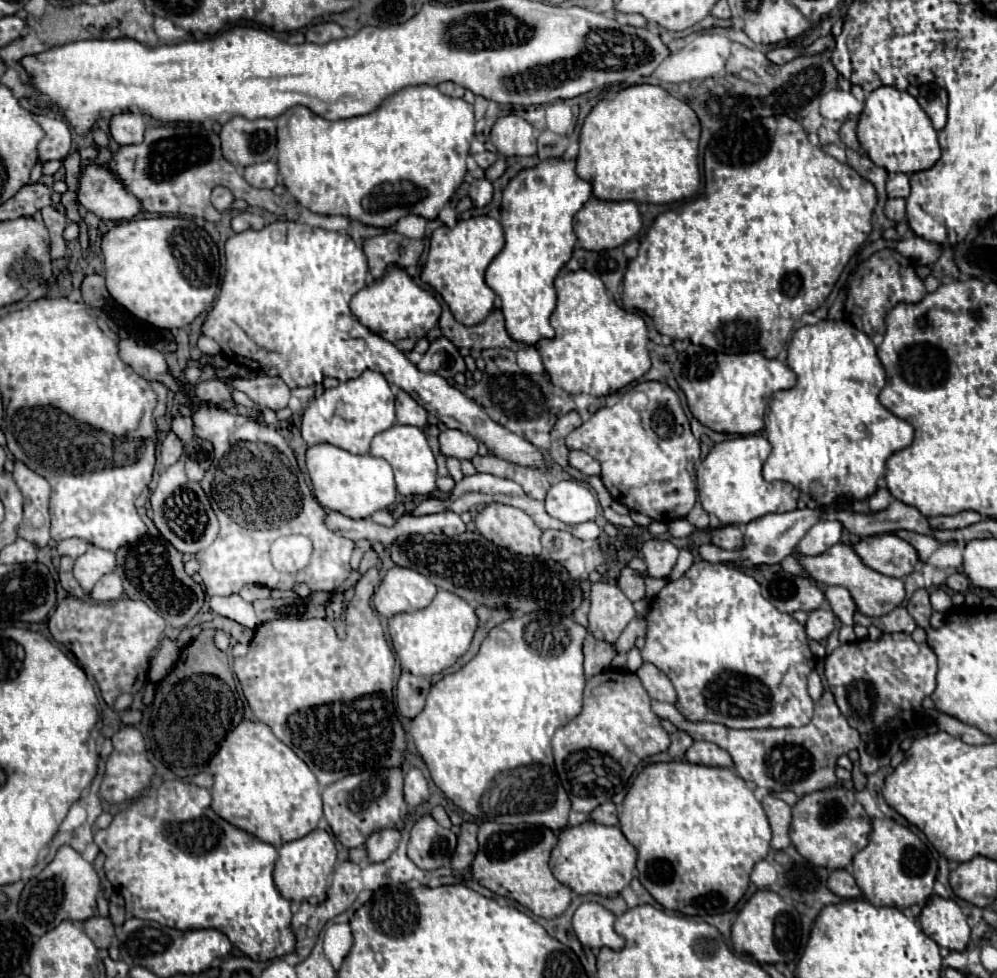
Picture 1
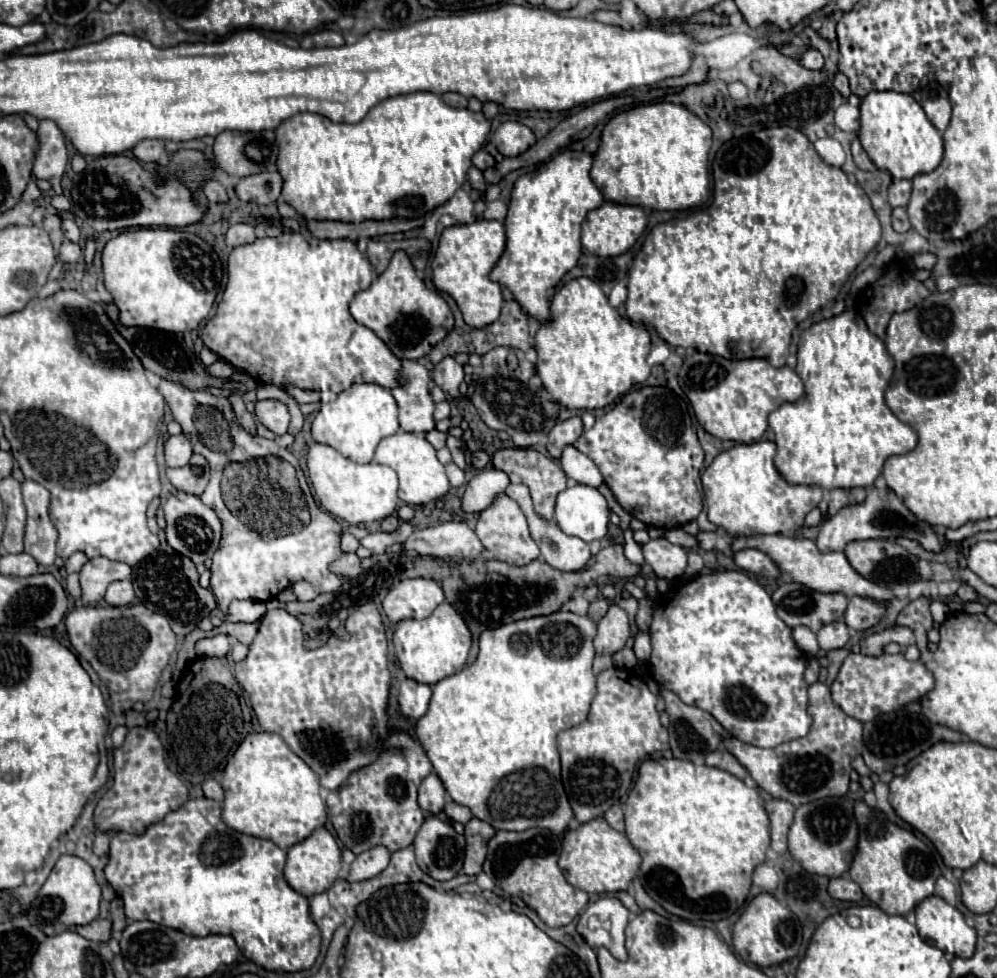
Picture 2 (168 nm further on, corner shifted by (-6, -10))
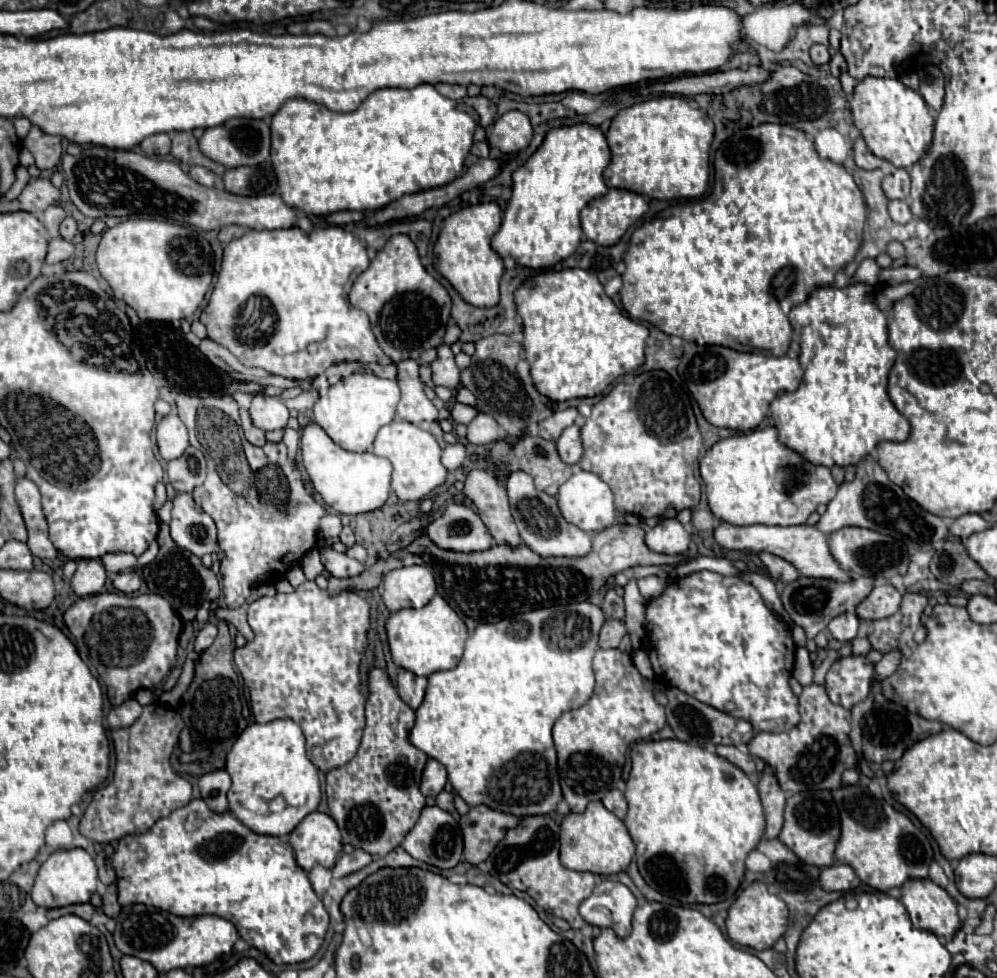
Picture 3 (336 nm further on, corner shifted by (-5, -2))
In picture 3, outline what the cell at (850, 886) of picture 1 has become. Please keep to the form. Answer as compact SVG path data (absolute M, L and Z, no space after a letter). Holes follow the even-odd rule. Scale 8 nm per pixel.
M834 863L830 867L822 867L820 885L824 891L854 891L860 885L860 879L852 867Z

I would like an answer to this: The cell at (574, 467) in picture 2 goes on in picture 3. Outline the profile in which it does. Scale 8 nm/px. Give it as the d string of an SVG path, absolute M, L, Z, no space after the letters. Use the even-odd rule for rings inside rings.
M574 423L564 429L564 433L556 441L558 453L564 463L576 465L582 457L582 439L580 439L580 427Z

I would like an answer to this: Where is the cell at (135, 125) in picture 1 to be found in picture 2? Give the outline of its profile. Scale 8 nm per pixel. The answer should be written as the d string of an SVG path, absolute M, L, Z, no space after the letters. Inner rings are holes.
M145 139L133 147L133 155L145 163L157 163L163 157L163 151L163 141L159 139Z

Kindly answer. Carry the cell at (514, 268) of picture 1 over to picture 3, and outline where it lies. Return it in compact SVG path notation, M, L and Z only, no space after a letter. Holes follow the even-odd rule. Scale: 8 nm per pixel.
M578 123L550 129L536 153L512 173L512 197L502 227L492 237L492 249L530 269L548 269L570 257L582 237L578 217L582 207L608 191L602 173L610 159L612 153L600 127Z

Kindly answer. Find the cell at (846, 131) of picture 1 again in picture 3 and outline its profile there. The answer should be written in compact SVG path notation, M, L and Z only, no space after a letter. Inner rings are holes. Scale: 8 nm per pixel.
M858 139L856 145L854 145L854 161L858 167L866 169L866 171L872 171L872 169L878 169L882 165L882 159L878 159L874 153L868 151L864 139Z

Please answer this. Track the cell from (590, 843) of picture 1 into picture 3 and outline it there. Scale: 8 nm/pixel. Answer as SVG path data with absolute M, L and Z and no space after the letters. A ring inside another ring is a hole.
M590 801L584 813L568 813L560 825L560 861L574 871L590 871L596 875L614 875L626 871L634 857L634 843L626 825L610 813L600 801Z

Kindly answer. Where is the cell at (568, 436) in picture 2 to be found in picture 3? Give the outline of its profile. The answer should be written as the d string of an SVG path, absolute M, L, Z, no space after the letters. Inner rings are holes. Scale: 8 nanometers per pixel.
M568 407L564 411L556 411L546 421L542 421L538 425L540 427L538 435L544 439L550 439L550 441L556 441L560 437L560 433L576 421L576 417L578 417L578 411L574 407Z

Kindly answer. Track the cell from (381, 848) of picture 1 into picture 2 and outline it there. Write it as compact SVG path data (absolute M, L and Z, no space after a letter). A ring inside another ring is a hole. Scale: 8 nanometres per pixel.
M375 845L375 849L357 855L357 859L351 863L351 873L347 881L365 881L377 877L389 865L389 861L391 861L391 851L385 845Z

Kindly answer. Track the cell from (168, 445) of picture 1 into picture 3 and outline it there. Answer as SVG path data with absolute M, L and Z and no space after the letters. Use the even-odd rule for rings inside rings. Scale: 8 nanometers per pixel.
M168 413L156 427L156 443L162 459L180 457L188 447L188 431L176 413Z

